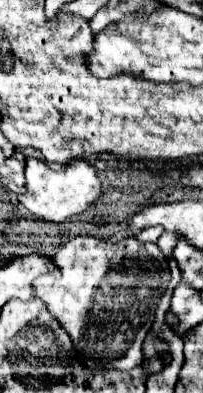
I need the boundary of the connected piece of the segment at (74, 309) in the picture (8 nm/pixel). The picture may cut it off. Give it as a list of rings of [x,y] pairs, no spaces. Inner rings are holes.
[[[76,236],[68,244],[60,246],[52,258],[54,266],[60,274],[40,276],[32,282],[36,298],[40,298],[48,312],[58,320],[58,324],[70,334],[76,360],[80,360],[86,368],[116,368],[116,370],[132,370],[142,364],[142,342],[152,328],[154,314],[162,294],[166,292],[166,284],[170,282],[170,270],[166,268],[166,260],[160,248],[152,242],[138,244],[132,238],[122,240],[120,244],[110,244],[102,238],[94,236]],[[140,264],[148,264],[144,270],[138,270]]]

